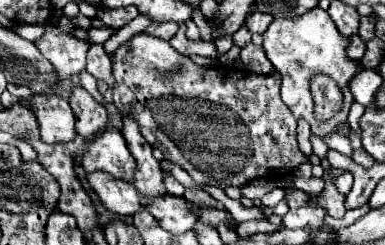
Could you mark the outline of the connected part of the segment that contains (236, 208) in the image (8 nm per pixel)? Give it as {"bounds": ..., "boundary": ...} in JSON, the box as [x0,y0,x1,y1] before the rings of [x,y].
{"bounds":[200,187,264,223],"boundary":[[[200,187],[200,189],[204,189],[208,195],[212,195],[214,199],[218,199],[232,215],[234,215],[234,219],[238,221],[238,223],[242,223],[242,221],[250,221],[250,219],[262,219],[264,215],[262,215],[262,209],[260,207],[244,207],[240,201],[232,201],[222,189],[218,189],[218,187]]]}

